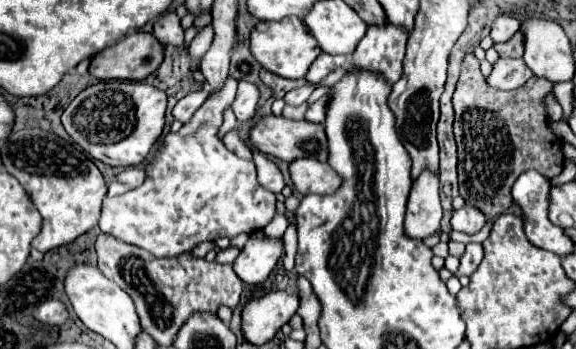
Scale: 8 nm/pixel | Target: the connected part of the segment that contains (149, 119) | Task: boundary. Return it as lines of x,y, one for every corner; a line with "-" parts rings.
98,82
82,90
62,114
64,130
94,160
108,166
138,166
164,128
166,94
142,82

